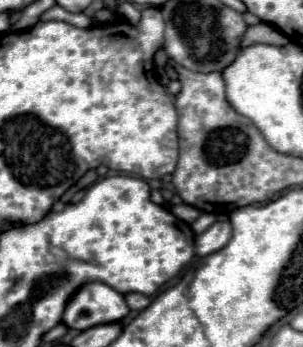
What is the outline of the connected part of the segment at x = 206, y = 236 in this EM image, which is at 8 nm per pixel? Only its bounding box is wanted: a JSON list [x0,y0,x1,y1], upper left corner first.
[195,221,231,257]

